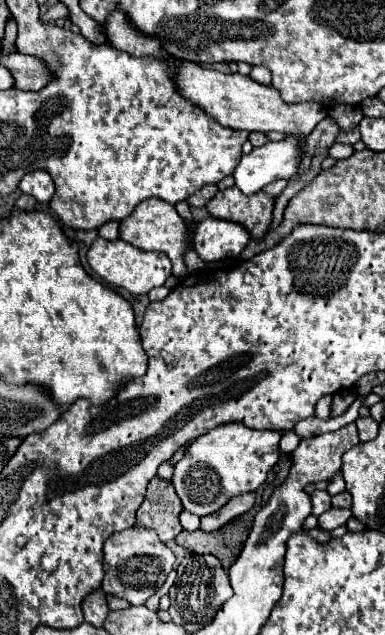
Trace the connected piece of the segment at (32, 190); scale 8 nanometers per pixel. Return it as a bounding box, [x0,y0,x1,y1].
[19,170,53,204]

